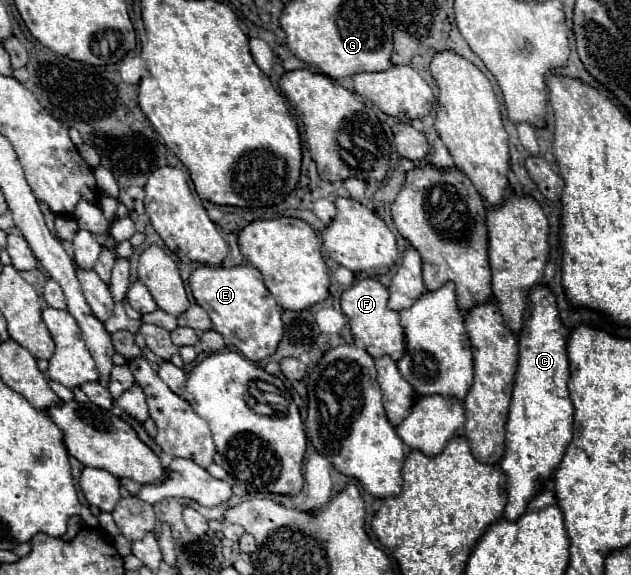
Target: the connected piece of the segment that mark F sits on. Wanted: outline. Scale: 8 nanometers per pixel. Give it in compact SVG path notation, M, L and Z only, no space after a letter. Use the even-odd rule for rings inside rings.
M365 278L341 294L341 310L349 318L353 338L359 338L373 358L387 354L397 362L405 352L405 334L399 322L399 314L387 308L387 300L387 288L375 278Z

